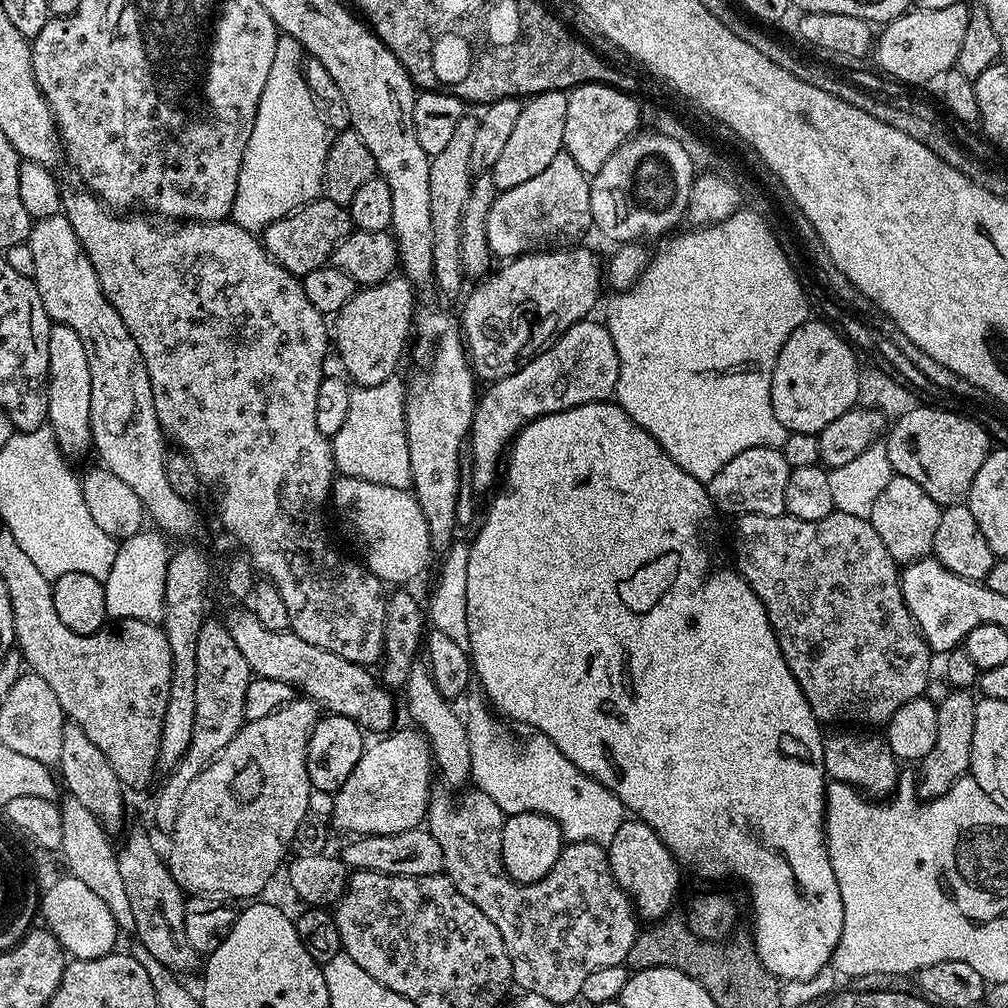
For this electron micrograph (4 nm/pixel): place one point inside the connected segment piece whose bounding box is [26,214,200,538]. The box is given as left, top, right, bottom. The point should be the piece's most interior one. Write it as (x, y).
(126, 434)

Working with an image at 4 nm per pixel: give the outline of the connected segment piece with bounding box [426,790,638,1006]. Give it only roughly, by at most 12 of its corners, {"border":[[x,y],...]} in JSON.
{"border":[[437,791],[443,871],[502,934],[517,989],[557,1006],[638,935],[605,845],[533,884],[498,802]]}

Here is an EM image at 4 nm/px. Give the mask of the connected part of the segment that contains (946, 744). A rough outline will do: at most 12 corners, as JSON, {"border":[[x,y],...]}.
{"border":[[952,690],[936,704],[938,734],[918,764],[925,801],[970,766],[978,700]]}

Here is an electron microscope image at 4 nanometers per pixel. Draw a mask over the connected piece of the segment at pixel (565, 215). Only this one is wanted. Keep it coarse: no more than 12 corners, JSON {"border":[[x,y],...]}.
{"border":[[562,150],[499,191],[487,244],[509,260],[593,227],[589,175]]}

